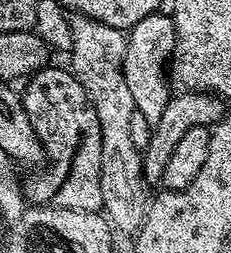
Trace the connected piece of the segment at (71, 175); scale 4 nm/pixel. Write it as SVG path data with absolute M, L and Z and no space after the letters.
M46 66L28 77L24 85L23 101L30 124L45 150L45 160L49 169L46 172L37 170L34 176L23 180L23 195L26 201L37 206L50 208L66 208L67 210L87 210L101 212L103 209L103 186L101 185L101 131L99 118L95 114L95 106L91 106L91 98L87 98L87 90L78 82L72 71Z

